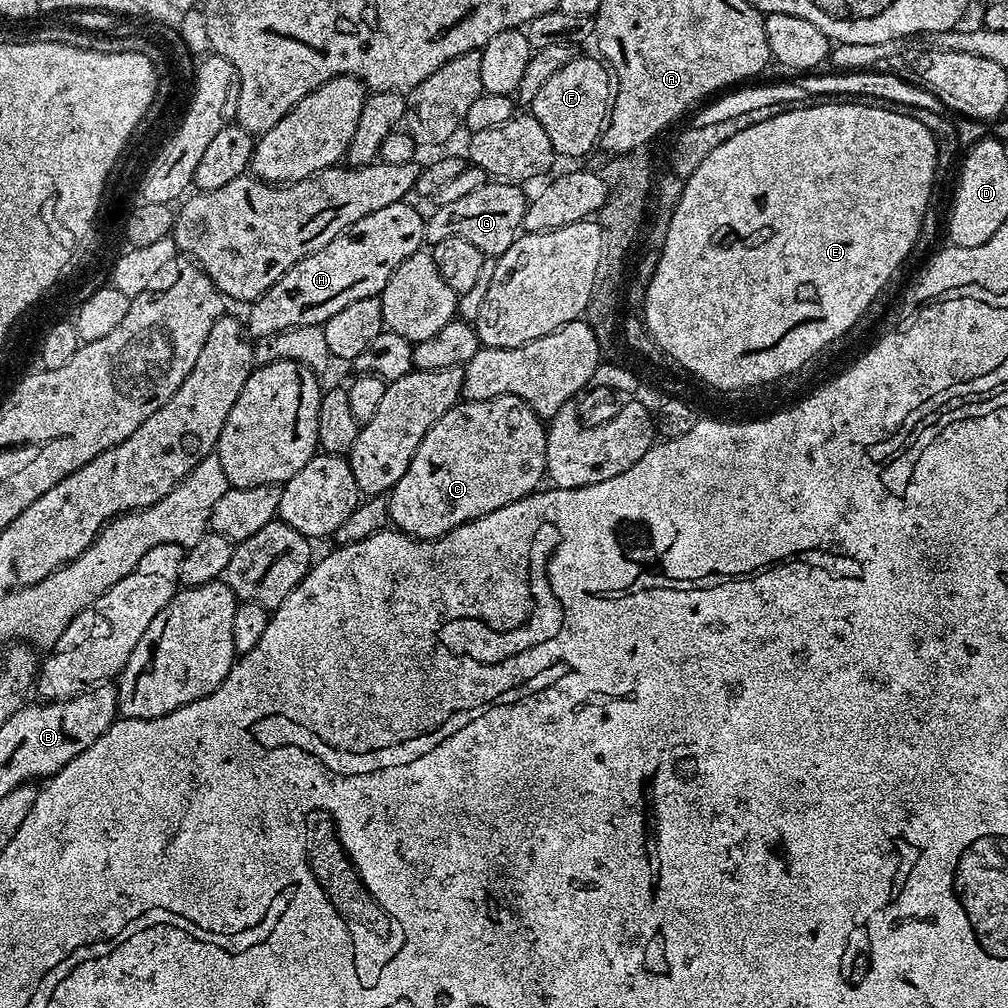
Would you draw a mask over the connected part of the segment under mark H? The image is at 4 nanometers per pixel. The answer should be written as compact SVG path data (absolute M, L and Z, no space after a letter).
M401 202L398 204L391 204L390 206L382 206L382 210L374 210L370 214L366 214L366 218L362 218L358 222L354 222L349 228L344 229L343 232L337 234L325 248L319 248L318 251L312 252L308 256L304 256L293 265L292 268L286 270L280 278L268 290L263 292L257 300L251 301L248 312L248 326L246 322L246 332L249 337L263 338L265 336L272 336L275 332L285 332L287 328L307 328L309 326L322 326L328 321L331 316L338 314L338 310L342 310L342 306L350 306L350 302L358 302L367 296L379 297L380 293L384 291L386 282L390 282L390 278L394 274L394 270L399 266L403 260L410 258L414 253L421 251L425 247L426 241L424 239L424 221L425 217L420 216L420 212L414 205L409 202Z

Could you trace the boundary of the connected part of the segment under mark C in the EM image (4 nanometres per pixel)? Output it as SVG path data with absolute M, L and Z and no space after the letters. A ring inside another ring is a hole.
M499 396L489 400L470 400L457 403L456 407L451 408L446 414L442 414L442 418L438 418L438 422L434 422L434 426L430 426L430 430L422 438L418 448L414 450L414 456L410 458L408 469L402 474L402 478L398 478L398 482L392 487L391 492L387 493L389 521L406 536L418 540L434 540L437 536L445 536L451 528L469 524L470 521L482 518L502 506L510 506L514 502L518 502L523 496L532 495L541 487L540 479L542 481L545 479L548 466L546 462L547 445L548 433L545 421L537 416L535 410L522 398Z

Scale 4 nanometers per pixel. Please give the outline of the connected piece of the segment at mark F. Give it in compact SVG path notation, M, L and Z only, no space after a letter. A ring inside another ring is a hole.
M577 55L554 78L548 82L532 99L531 115L546 130L546 138L550 138L552 151L560 156L584 156L593 147L597 147L600 134L610 111L610 101L614 95L614 80L603 59L595 55Z

